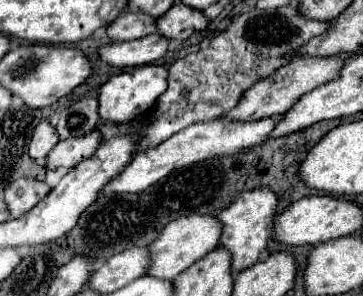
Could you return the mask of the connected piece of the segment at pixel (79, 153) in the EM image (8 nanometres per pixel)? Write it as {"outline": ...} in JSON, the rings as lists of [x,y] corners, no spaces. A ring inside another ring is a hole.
{"outline":[[[89,131],[89,135],[81,135],[81,139],[63,139],[59,141],[53,151],[47,155],[47,167],[75,167],[77,163],[89,159],[93,151],[101,145],[101,131]]]}

